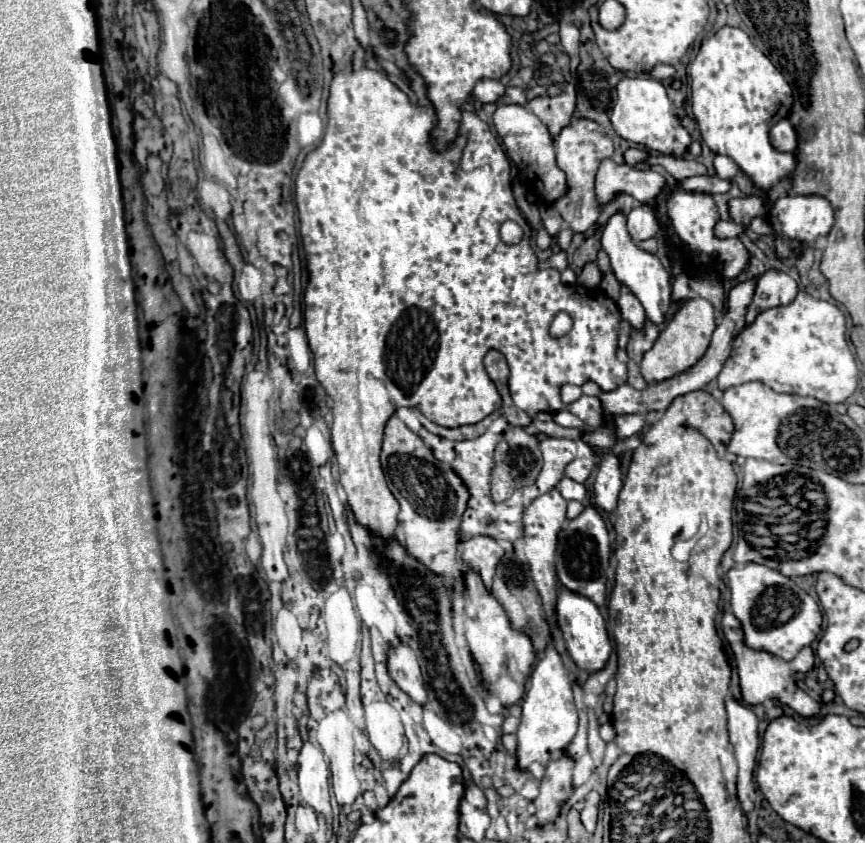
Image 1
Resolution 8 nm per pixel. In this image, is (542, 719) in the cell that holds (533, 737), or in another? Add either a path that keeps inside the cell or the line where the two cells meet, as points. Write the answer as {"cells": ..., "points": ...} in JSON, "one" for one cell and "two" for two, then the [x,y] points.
{"cells":"one","points":[[533,728]]}

